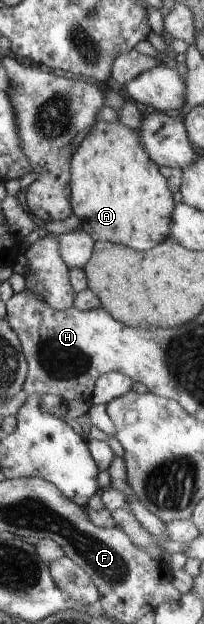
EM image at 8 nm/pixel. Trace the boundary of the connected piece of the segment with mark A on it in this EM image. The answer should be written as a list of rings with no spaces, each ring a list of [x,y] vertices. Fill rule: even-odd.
[[[98,120],[88,128],[88,134],[71,155],[70,203],[73,214],[80,220],[80,229],[92,239],[118,243],[136,251],[152,249],[169,236],[171,215],[175,208],[173,192],[167,179],[160,173],[160,166],[150,159],[142,147],[138,131],[118,121]]]

